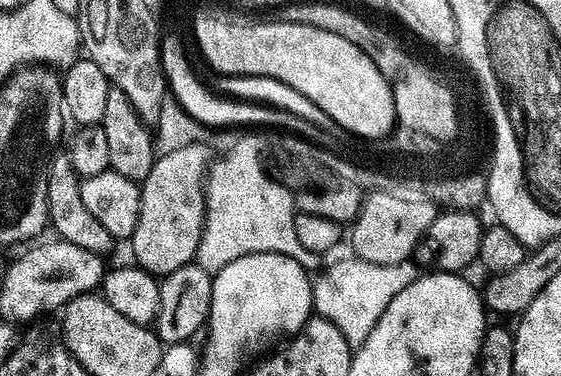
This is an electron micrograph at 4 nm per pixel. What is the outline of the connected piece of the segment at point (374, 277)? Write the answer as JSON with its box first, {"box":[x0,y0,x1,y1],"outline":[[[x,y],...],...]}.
{"box":[311,258,417,350],"outline":[[[358,258],[350,259],[339,260],[327,269],[324,267],[318,273],[320,276],[314,277],[311,298],[314,311],[337,326],[345,342],[354,350],[363,345],[365,338],[369,338],[373,326],[377,326],[377,318],[385,314],[389,302],[417,279],[417,271],[411,262],[374,264]]]}

